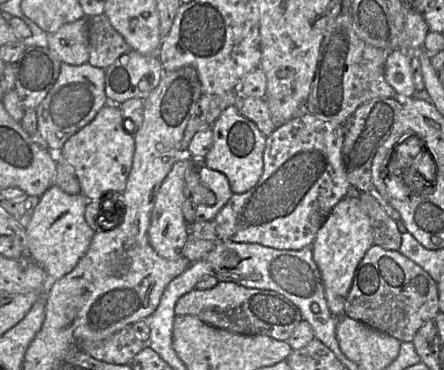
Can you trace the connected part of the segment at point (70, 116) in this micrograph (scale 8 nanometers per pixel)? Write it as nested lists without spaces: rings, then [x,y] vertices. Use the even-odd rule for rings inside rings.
[[[61,62],[56,82],[36,108],[37,131],[46,140],[51,152],[58,152],[65,142],[88,125],[106,104],[111,102],[108,102],[105,93],[105,69],[94,67],[88,62],[82,65]]]

